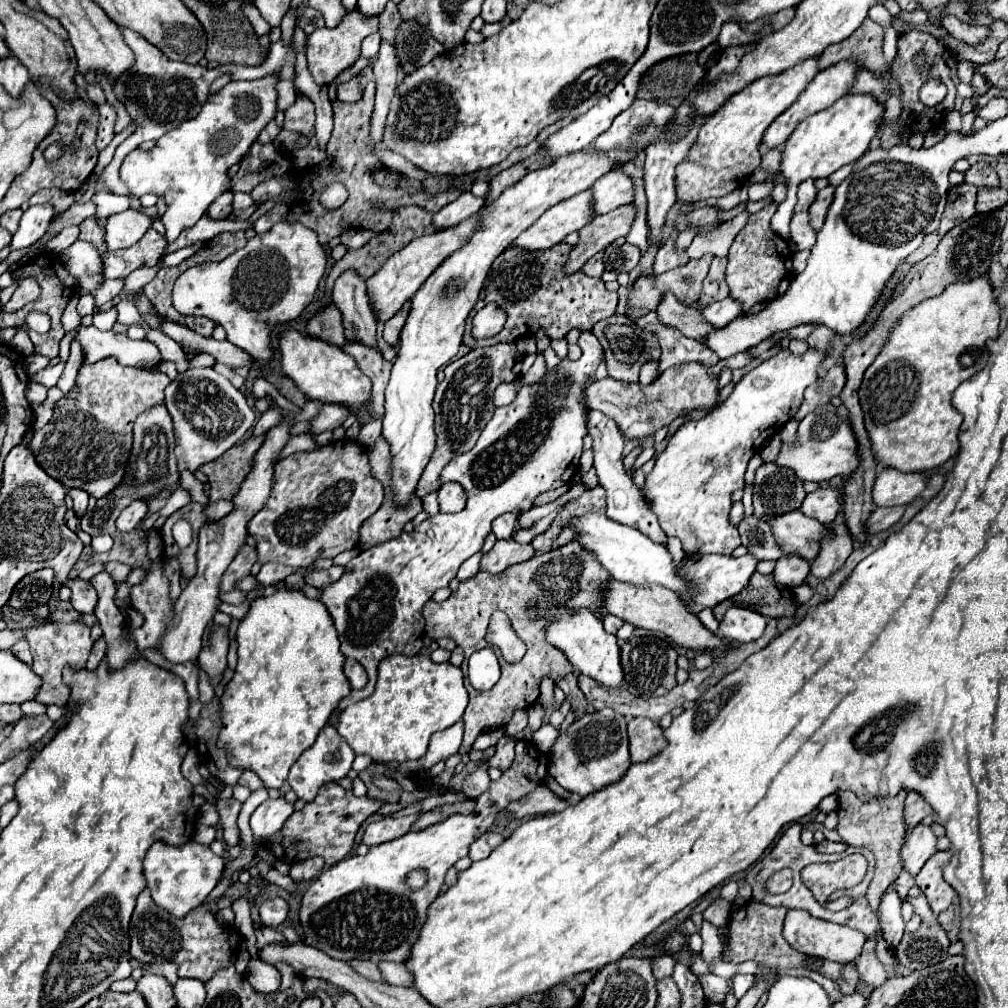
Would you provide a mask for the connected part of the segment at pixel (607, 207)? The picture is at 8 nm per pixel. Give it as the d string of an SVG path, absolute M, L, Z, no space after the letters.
M610 171L602 175L594 185L594 211L596 215L608 213L616 207L634 203L634 179L622 171Z

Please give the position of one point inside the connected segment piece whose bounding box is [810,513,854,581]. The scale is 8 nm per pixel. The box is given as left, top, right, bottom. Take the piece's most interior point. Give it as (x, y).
(837, 549)

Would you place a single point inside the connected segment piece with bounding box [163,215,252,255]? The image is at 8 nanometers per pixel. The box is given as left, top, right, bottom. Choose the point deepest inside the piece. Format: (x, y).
(206, 228)

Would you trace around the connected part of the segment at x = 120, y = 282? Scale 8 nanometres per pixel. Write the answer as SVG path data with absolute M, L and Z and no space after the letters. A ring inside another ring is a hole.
M106 279L106 281L104 281L104 285L94 293L96 305L100 307L100 305L104 305L104 303L112 301L112 299L120 293L120 289L122 289L122 287L124 287L124 279Z

